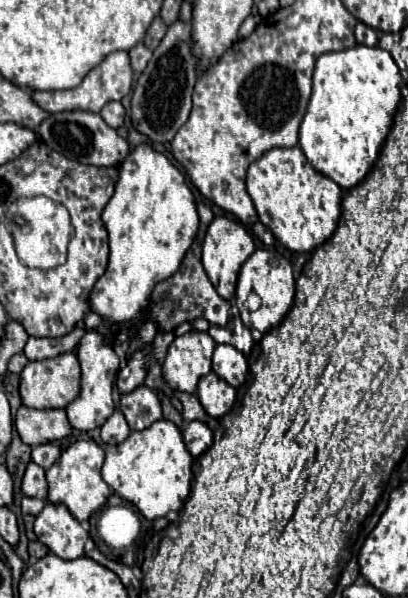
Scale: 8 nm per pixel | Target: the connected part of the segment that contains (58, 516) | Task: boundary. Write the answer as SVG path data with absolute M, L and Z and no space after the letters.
M47 502L43 512L35 518L33 526L37 540L43 542L59 558L73 560L83 556L83 544L87 542L89 534L65 506Z

